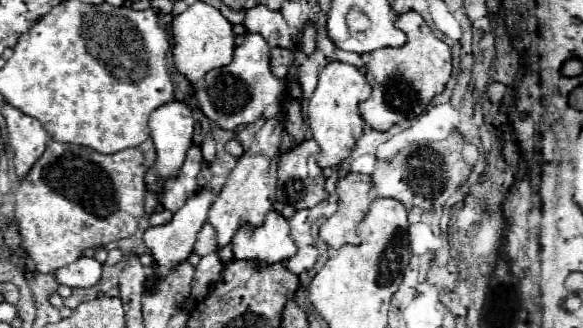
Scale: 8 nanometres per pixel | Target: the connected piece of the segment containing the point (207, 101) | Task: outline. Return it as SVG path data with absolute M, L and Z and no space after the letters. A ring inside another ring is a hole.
M247 33L243 45L235 47L233 61L227 67L213 69L205 75L203 87L197 87L197 103L205 117L225 131L237 131L239 127L251 125L263 117L265 107L277 103L285 91L285 81L277 79L269 69L269 51L267 41L257 33Z

